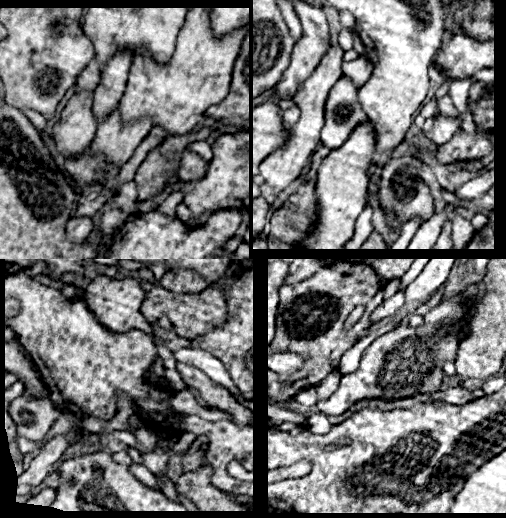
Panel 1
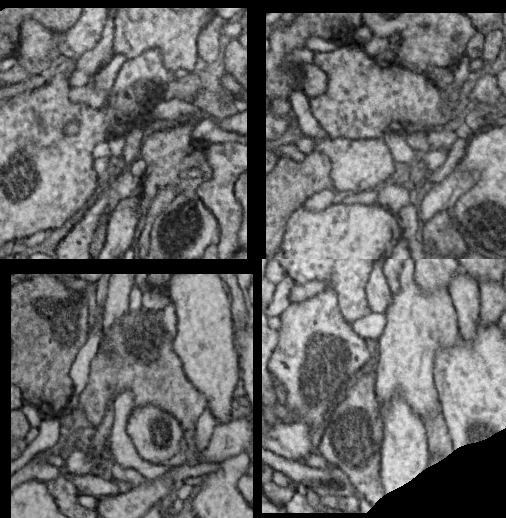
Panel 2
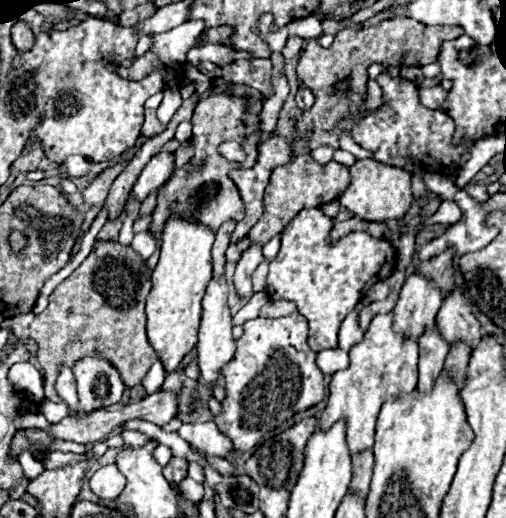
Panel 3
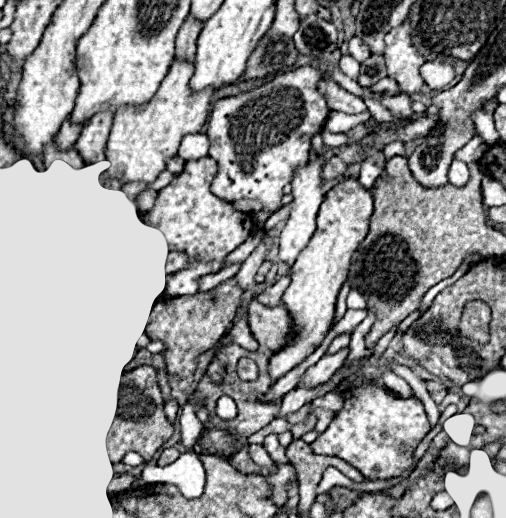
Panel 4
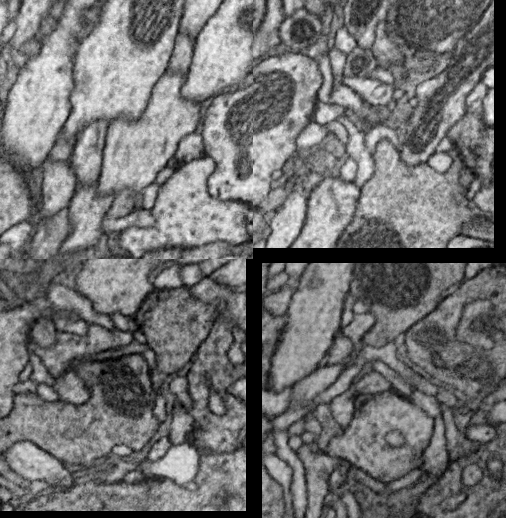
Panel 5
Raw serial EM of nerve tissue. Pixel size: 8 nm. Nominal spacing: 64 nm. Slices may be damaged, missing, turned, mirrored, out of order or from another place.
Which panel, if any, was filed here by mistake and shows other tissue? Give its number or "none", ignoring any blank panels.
none

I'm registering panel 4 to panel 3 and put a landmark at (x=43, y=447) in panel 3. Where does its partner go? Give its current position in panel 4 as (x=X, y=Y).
(x=498, y=119)

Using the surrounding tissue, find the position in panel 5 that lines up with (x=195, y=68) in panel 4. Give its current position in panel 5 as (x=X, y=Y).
(x=194, y=67)

